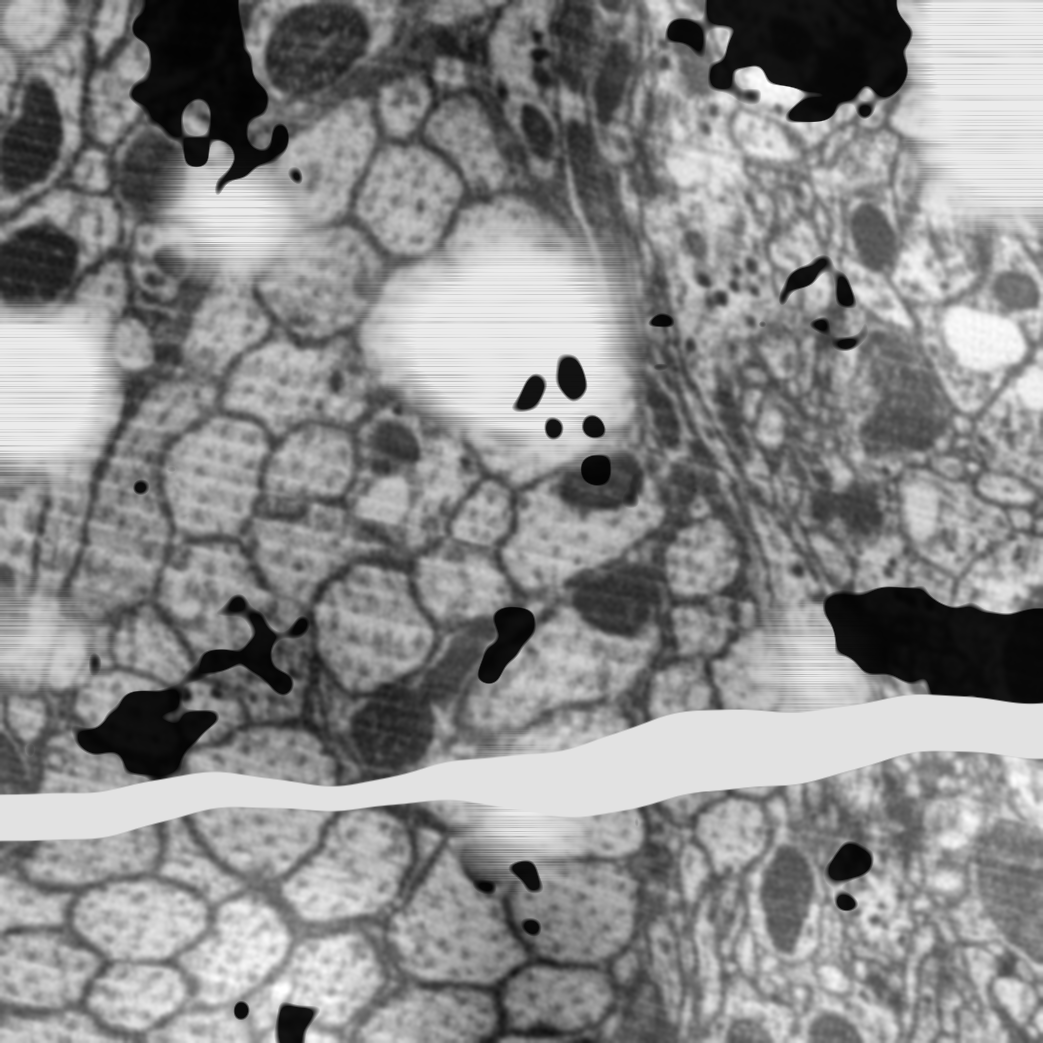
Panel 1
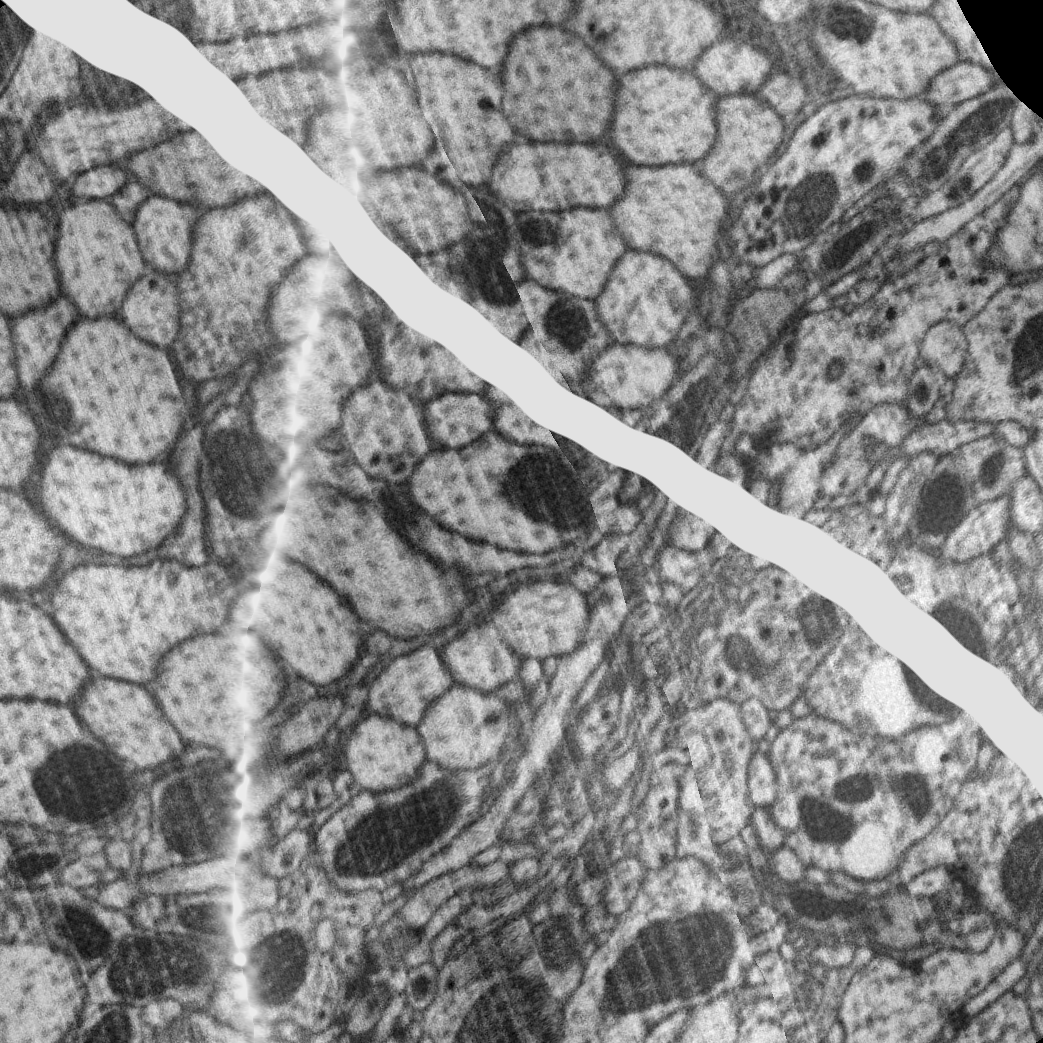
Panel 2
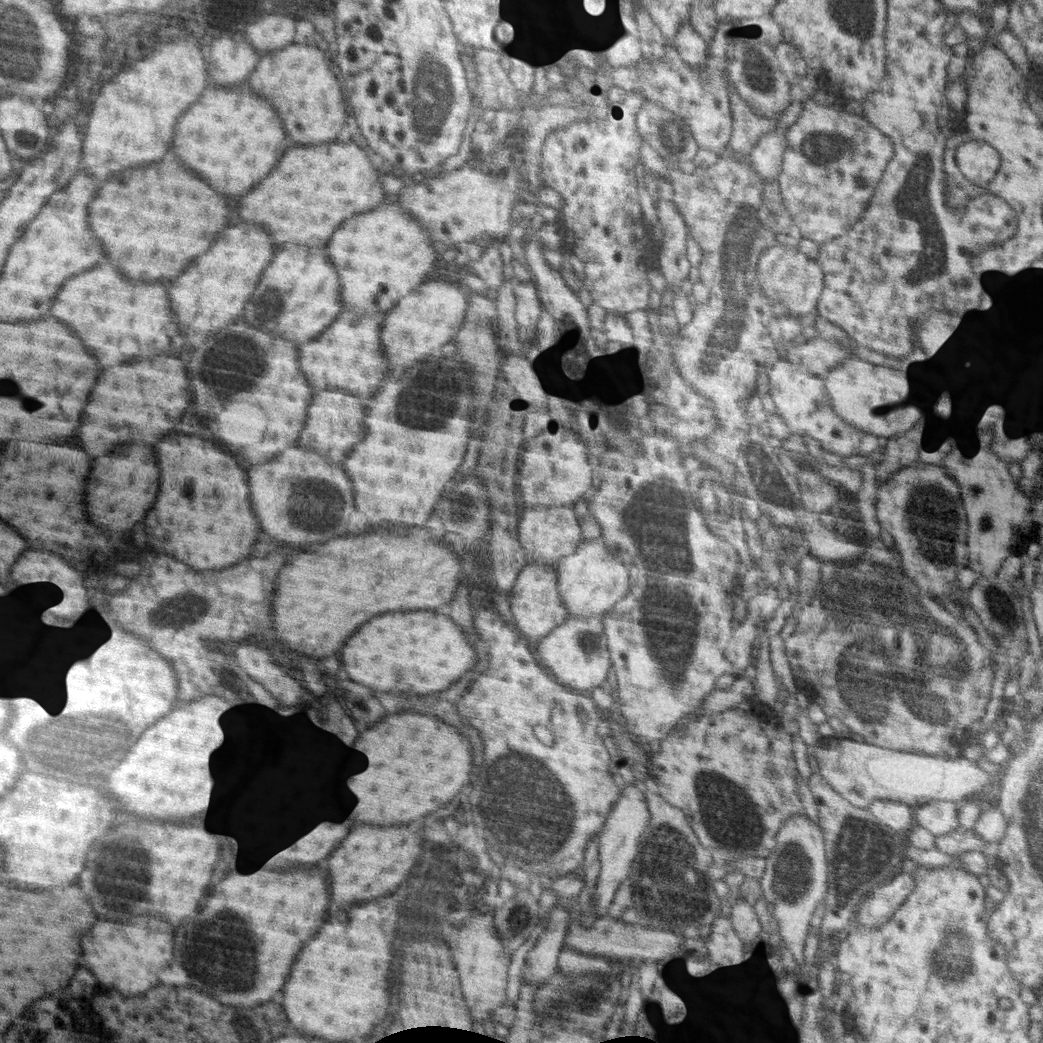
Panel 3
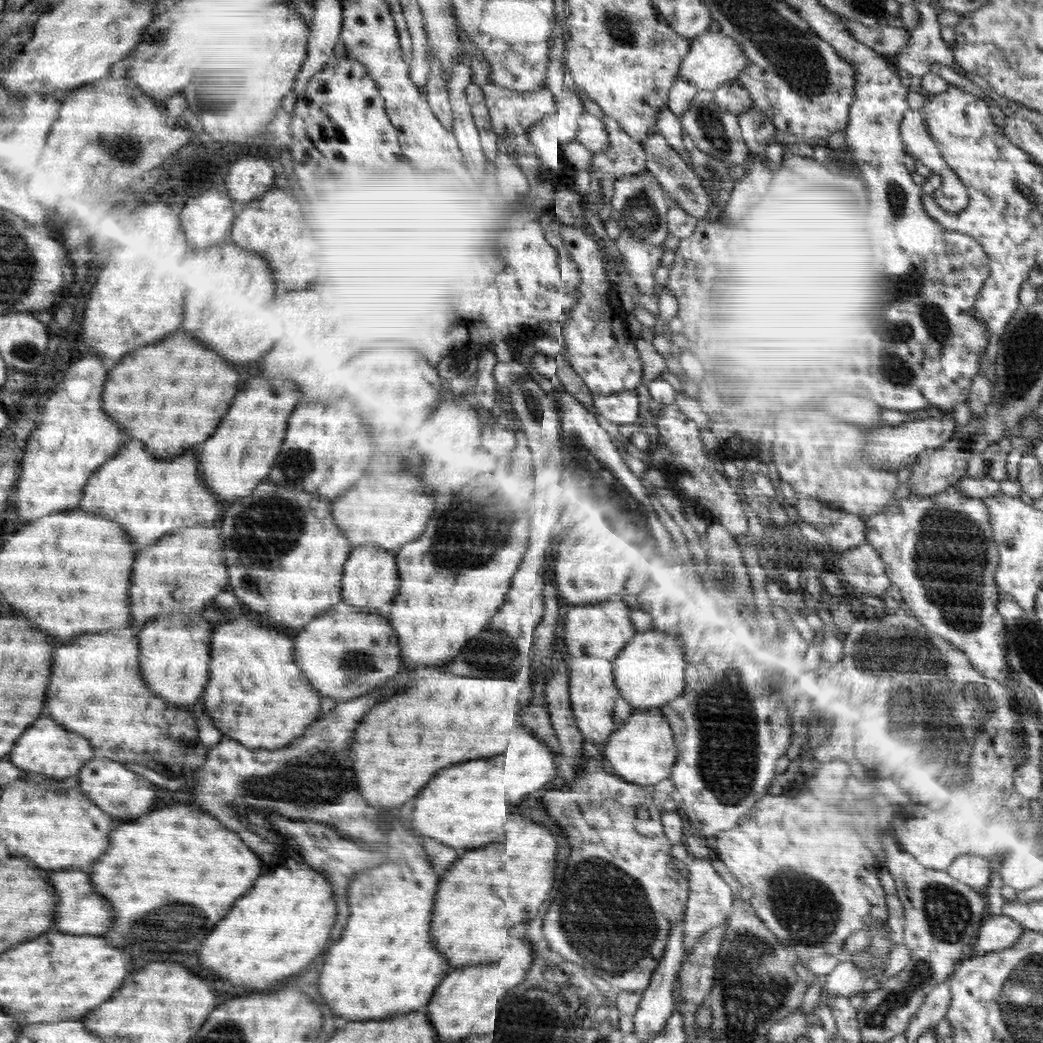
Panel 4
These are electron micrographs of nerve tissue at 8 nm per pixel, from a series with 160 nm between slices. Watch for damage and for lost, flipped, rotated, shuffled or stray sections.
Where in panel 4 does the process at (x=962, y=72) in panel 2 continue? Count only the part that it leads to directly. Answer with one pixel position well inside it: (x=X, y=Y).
(x=328, y=25)

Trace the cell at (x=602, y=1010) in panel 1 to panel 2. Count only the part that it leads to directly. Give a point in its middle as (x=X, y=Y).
(x=128, y=719)

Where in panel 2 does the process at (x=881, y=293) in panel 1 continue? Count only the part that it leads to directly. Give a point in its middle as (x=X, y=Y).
(x=900, y=501)

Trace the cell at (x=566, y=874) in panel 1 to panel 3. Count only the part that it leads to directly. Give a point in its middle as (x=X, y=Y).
(x=411, y=764)

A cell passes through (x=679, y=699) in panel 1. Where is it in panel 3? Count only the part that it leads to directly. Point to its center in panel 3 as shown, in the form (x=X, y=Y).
(x=535, y=602)

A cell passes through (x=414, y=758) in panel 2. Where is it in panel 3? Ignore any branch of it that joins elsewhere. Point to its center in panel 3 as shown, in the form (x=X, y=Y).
(x=577, y=654)

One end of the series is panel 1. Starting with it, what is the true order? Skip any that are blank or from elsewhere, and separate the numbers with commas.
1, 2, 4, 3

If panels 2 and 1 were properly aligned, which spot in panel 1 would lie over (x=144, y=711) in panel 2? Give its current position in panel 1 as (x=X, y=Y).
(x=525, y=987)

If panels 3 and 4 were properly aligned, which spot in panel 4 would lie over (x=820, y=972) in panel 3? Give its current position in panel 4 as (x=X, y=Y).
(x=914, y=1039)

